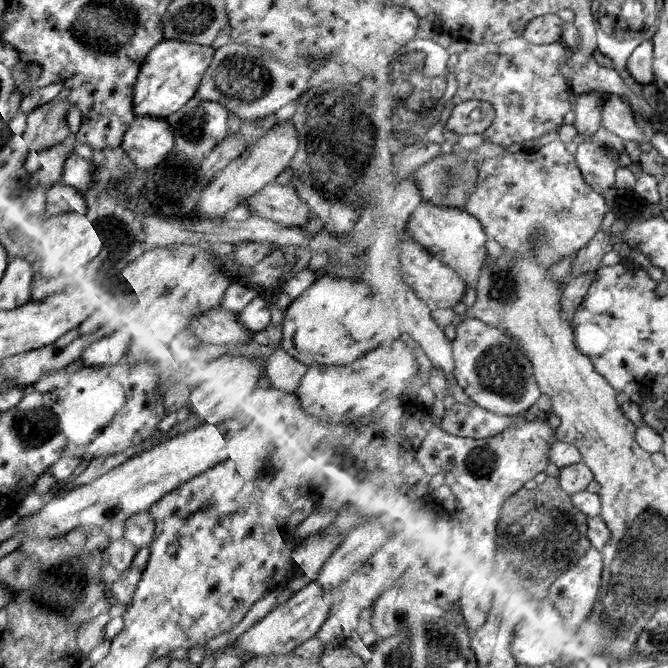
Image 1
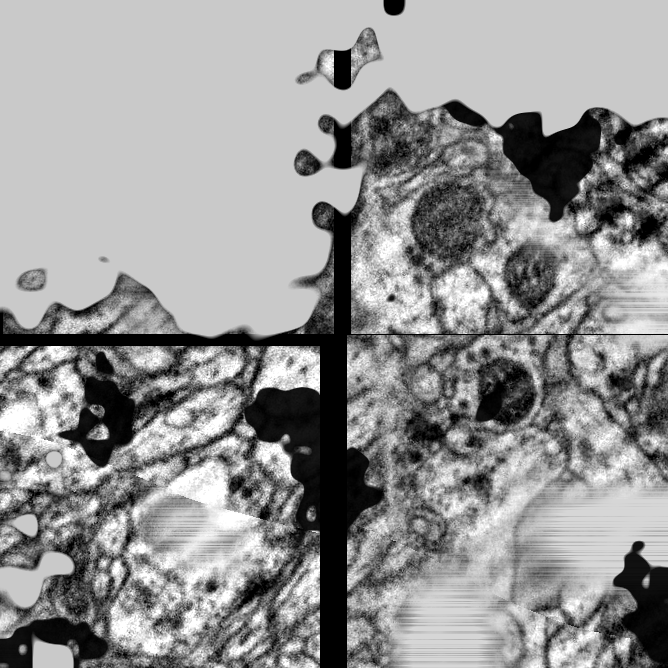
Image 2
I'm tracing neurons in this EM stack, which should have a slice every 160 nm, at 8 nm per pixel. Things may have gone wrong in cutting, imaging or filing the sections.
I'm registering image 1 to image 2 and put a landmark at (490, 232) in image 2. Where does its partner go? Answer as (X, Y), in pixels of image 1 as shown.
(500, 190)

